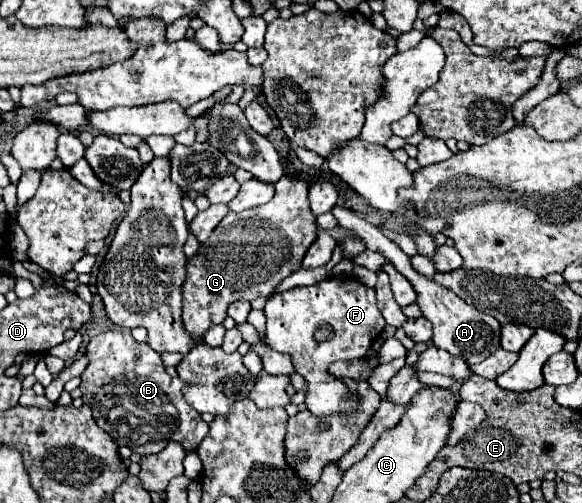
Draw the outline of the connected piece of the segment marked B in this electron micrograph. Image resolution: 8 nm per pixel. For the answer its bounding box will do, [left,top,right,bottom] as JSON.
[82,330,208,456]

